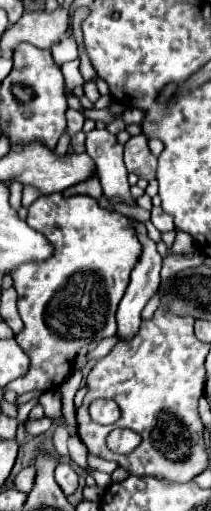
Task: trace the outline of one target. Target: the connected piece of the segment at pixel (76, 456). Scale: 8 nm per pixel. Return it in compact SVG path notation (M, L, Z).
M71 436L69 438L69 454L71 454L71 460L79 466L79 468L85 468L87 466L87 448L83 452L83 442L77 438L77 436Z

